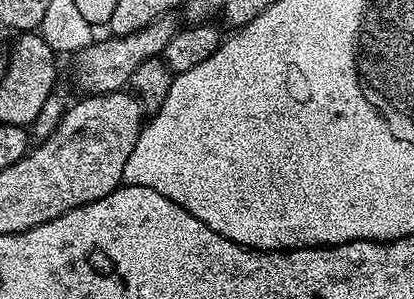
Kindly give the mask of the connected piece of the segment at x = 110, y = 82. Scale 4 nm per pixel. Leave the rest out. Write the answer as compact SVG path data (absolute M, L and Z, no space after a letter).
M163 17L152 21L152 25L136 33L93 41L77 52L75 59L78 60L74 63L75 81L83 87L86 95L107 95L113 91L123 90L129 84L132 73L136 73L136 69L140 69L144 61L161 56L179 27L180 23L177 23L174 17Z

